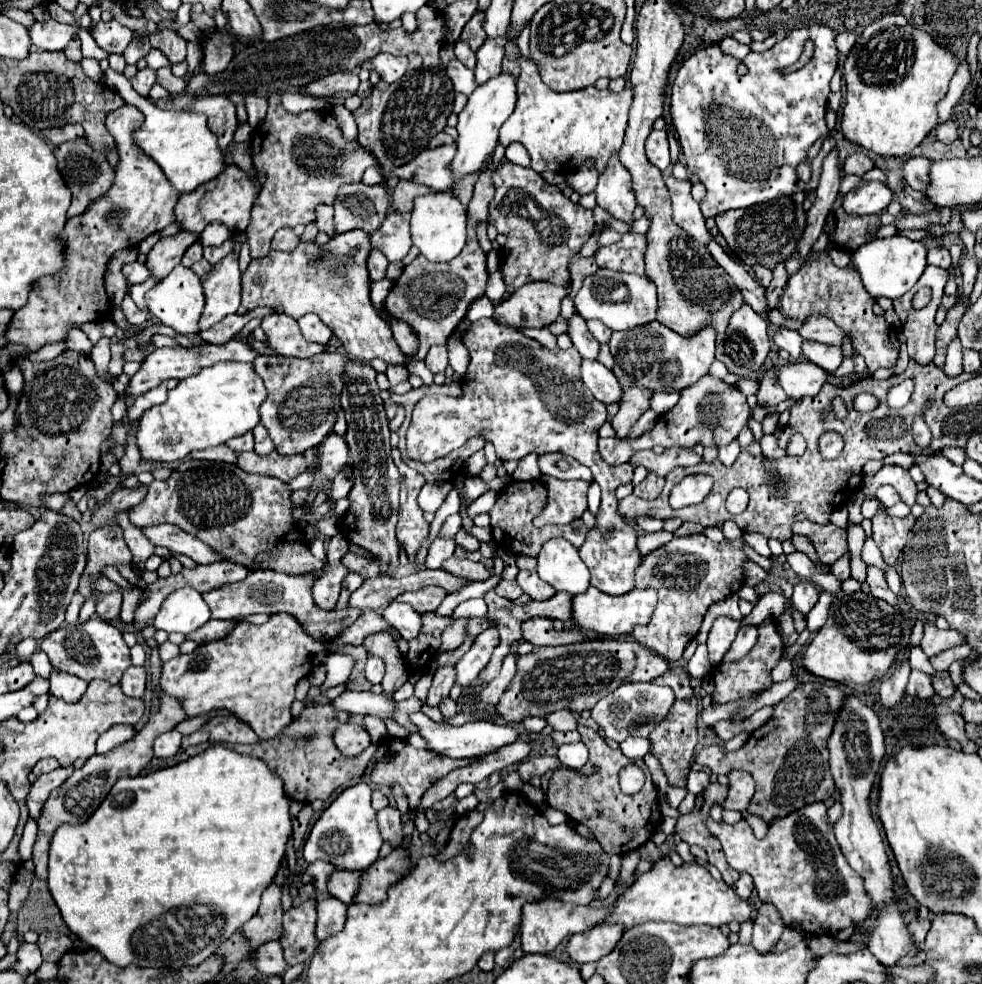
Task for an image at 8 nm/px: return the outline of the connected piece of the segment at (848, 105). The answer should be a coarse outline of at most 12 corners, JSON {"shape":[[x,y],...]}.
{"shape":[[905,16],[863,30],[843,136],[903,158],[957,58]]}

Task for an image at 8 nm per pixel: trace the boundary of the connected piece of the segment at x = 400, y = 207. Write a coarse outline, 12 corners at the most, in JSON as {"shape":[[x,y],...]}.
{"shape":[[399,180],[391,196],[391,208],[411,212],[413,198],[429,194],[431,188]]}

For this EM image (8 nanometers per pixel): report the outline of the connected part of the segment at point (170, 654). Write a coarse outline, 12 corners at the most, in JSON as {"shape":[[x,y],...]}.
{"shape":[[165,642],[159,646],[163,662],[180,654],[177,644]]}

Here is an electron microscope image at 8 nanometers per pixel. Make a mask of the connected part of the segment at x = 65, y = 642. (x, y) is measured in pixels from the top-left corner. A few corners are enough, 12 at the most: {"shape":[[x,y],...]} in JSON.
{"shape":[[109,622],[61,626],[41,642],[53,668],[119,684],[129,646]]}

